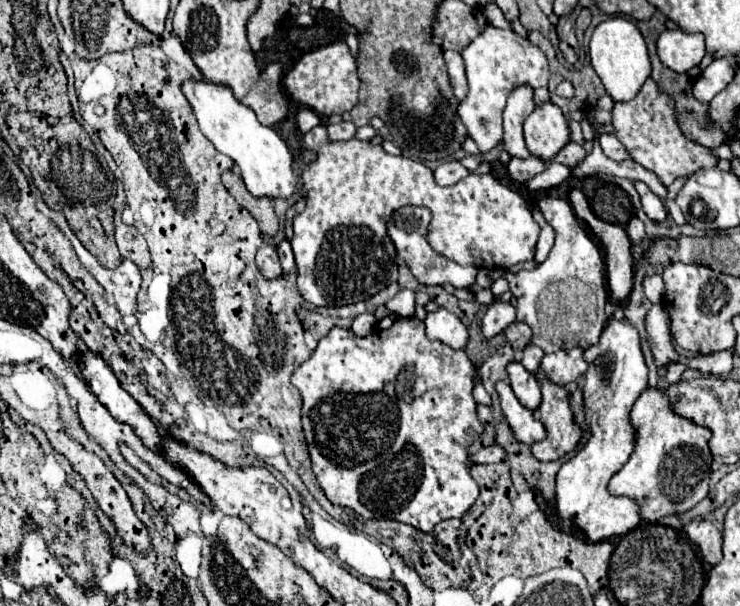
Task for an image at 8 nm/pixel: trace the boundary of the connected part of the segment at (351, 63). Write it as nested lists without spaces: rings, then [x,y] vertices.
[[[343,40],[333,42],[323,50],[313,50],[311,54],[305,54],[297,62],[297,66],[284,76],[284,84],[297,102],[313,108],[317,114],[325,116],[343,114],[357,104],[357,90],[359,90],[357,66]]]

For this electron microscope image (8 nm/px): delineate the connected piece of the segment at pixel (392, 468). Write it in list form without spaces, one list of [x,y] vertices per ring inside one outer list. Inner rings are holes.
[[[395,318],[393,326],[387,330],[375,330],[369,336],[355,336],[351,330],[333,328],[325,338],[319,340],[315,352],[305,360],[293,374],[291,384],[299,388],[303,396],[303,430],[309,444],[309,456],[313,462],[313,472],[325,492],[325,496],[337,504],[355,510],[363,518],[391,518],[403,524],[417,524],[421,532],[431,532],[435,524],[449,518],[461,518],[477,500],[479,486],[471,478],[467,468],[467,448],[483,434],[483,424],[477,418],[477,404],[473,400],[473,386],[479,382],[475,366],[471,364],[465,350],[453,350],[441,342],[433,342],[425,336],[423,322],[417,318]],[[413,448],[417,448],[419,458],[413,458]]]

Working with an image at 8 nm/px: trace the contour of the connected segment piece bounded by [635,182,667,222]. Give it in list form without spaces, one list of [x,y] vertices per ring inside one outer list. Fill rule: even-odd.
[[[635,182],[635,190],[641,196],[643,212],[647,214],[647,218],[653,220],[653,222],[665,222],[667,210],[665,210],[663,202],[655,194],[651,194],[651,190],[647,190],[647,186],[643,186],[643,182]]]

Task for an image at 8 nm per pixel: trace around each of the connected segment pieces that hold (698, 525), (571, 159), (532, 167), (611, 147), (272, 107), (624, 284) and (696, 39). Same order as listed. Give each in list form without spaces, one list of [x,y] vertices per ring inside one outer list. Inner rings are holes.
[[[693,520],[685,526],[687,536],[699,546],[699,552],[703,560],[711,566],[715,566],[721,560],[721,544],[723,536],[721,532],[707,520]]]
[[[569,142],[553,160],[555,162],[561,162],[561,164],[569,164],[569,166],[575,166],[575,164],[579,164],[583,158],[585,158],[585,150],[583,150],[583,146],[579,146],[579,144],[575,144],[575,142]]]
[[[531,156],[527,160],[521,160],[521,158],[511,158],[507,170],[509,170],[509,176],[517,182],[529,182],[533,176],[541,174],[543,170],[547,168],[547,162],[537,158],[537,156]]]
[[[601,134],[599,142],[601,142],[601,148],[603,148],[605,156],[609,156],[611,160],[621,162],[621,160],[629,158],[629,152],[625,150],[625,146],[613,134]]]
[[[269,64],[261,72],[259,82],[249,90],[245,98],[241,98],[245,106],[255,110],[263,126],[273,126],[287,114],[287,98],[283,96],[279,82],[281,82],[281,66]]]
[[[575,188],[571,190],[569,194],[569,202],[577,214],[579,220],[583,220],[587,224],[587,228],[595,234],[595,238],[599,240],[603,252],[605,252],[605,264],[607,264],[607,282],[609,282],[609,292],[611,292],[611,298],[615,302],[625,302],[627,300],[627,294],[631,292],[631,286],[633,286],[633,254],[631,254],[631,240],[627,236],[627,232],[617,226],[617,224],[609,224],[609,222],[603,222],[599,220],[593,210],[589,208],[589,202],[585,198],[585,194]]]
[[[665,30],[657,40],[657,52],[659,52],[661,62],[667,68],[671,68],[675,72],[689,72],[693,66],[699,66],[699,62],[707,54],[705,52],[705,36],[701,32],[689,34],[689,32],[683,32],[683,30]]]

